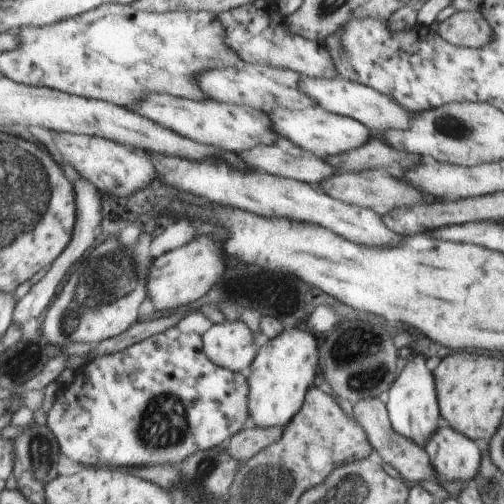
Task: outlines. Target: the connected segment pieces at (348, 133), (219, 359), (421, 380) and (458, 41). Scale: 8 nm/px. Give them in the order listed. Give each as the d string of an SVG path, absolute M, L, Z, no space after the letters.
M318 104L297 111L289 111L278 107L275 111L270 111L268 114L275 131L280 137L290 139L296 146L323 159L325 157L336 157L339 154L348 153L349 150L360 148L373 136L373 132L365 123L331 113Z
M226 319L221 324L213 324L201 337L204 339L205 353L218 366L237 373L247 373L250 364L253 364L252 356L256 356L254 336L244 321Z
M422 354L410 358L408 363L400 370L395 382L385 395L385 401L388 405L389 419L392 422L393 429L398 434L413 439L420 446L424 446L425 442L436 434L441 415L438 414L439 399L437 398L436 388L434 388L434 376L426 368Z
M458 11L439 24L439 33L454 46L486 46L492 42L491 24L480 11Z

